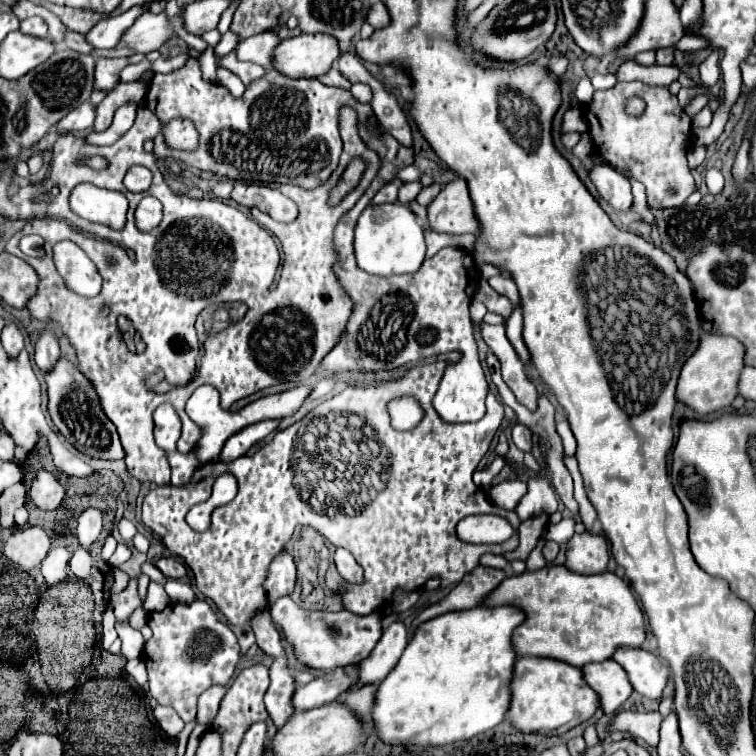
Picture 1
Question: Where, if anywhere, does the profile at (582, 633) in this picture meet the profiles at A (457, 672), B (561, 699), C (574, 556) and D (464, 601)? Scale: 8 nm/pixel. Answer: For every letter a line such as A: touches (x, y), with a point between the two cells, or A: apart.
A: touches (517, 626)
B: touches (552, 658)
C: touches (583, 574)
D: touches (494, 590)

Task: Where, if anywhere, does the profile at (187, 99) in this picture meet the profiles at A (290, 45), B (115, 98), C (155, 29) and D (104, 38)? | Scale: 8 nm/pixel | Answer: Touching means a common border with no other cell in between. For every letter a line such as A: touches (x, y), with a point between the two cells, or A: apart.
A: touches (293, 76)
B: touches (145, 94)
C: apart
D: apart

